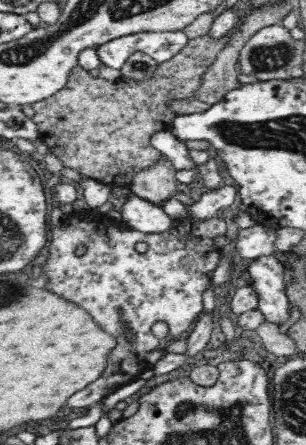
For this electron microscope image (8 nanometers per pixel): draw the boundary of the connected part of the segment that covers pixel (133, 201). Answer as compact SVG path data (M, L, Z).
M134 194L124 204L122 213L123 219L135 232L164 234L173 226L172 218L163 208L141 201Z

